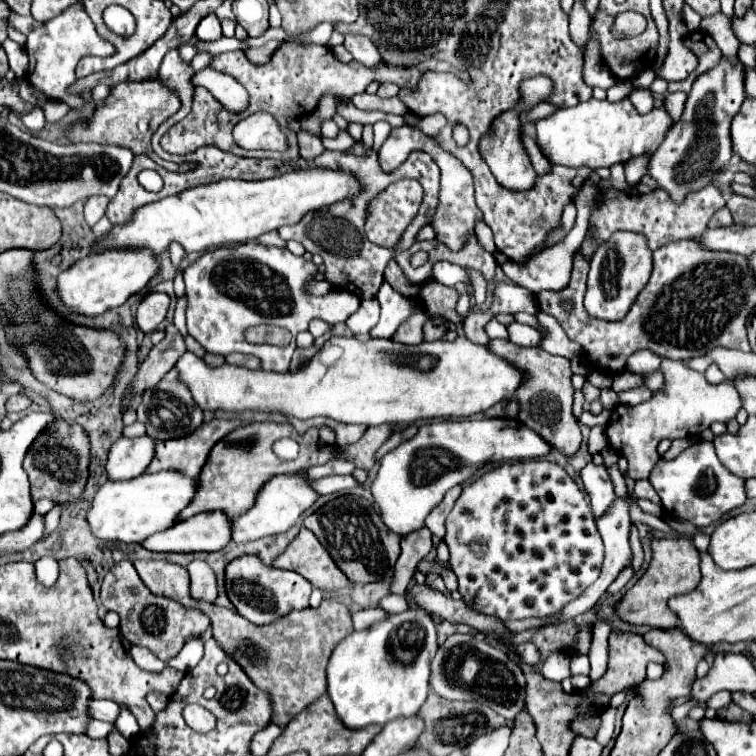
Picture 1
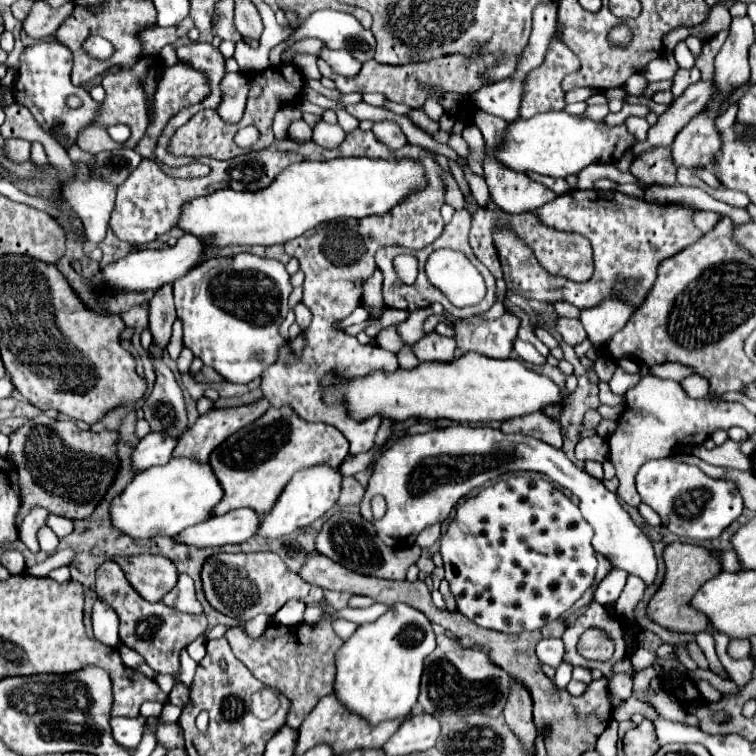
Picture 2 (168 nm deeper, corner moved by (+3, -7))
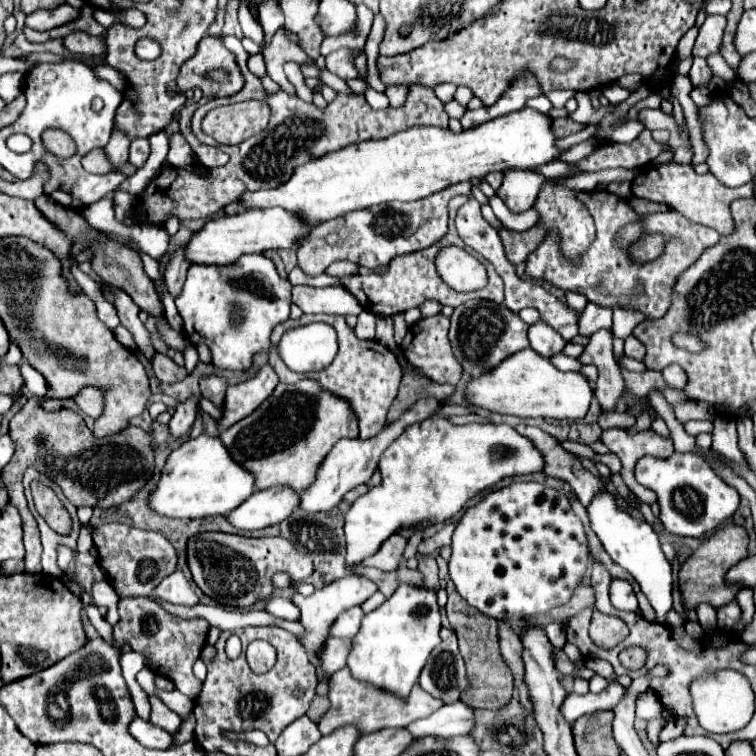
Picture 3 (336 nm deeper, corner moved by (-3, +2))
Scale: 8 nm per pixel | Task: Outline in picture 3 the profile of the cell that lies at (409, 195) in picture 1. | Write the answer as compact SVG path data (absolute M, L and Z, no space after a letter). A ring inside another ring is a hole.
M457 195L449 201L449 233L435 245L435 247L429 247L427 251L415 251L415 253L409 253L409 255L401 255L401 257L395 257L389 267L387 267L387 273L385 275L369 275L369 277L363 277L363 279L351 279L351 277L341 277L341 287L347 289L353 297L357 297L359 305L365 309L365 311L371 311L375 315L397 315L397 313L405 313L403 309L413 309L413 307L419 307L423 301L427 299L433 299L441 305L449 305L449 307L459 307L461 303L469 301L469 299L487 299L487 301L495 301L495 303L503 303L503 279L497 275L497 271L493 269L493 265L489 261L483 261L479 259L485 269L487 269L487 275L489 275L489 281L487 281L487 287L483 287L481 291L473 291L473 293L457 293L453 291L449 285L443 283L443 279L439 279L439 273L437 273L437 267L435 267L435 257L437 257L437 251L443 247L443 245L459 245L461 247L461 237L457 235L455 231L455 213L457 209L467 201L467 197L463 195Z

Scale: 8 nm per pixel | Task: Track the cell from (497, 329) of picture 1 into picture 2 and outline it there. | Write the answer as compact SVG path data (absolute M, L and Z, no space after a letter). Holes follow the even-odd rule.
M515 340L515 344L513 344L513 352L515 354L519 354L523 360L527 360L527 362L531 362L531 364L543 364L545 362L545 358L539 354L539 352L535 352L535 348L529 344L529 342L523 342L523 340Z

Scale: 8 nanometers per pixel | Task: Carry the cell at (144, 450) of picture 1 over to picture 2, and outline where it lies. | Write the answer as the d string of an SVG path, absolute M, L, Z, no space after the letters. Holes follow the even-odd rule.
M149 432L145 438L137 442L131 452L131 468L133 472L143 472L151 466L165 464L171 458L175 448L175 440L169 440L163 432Z

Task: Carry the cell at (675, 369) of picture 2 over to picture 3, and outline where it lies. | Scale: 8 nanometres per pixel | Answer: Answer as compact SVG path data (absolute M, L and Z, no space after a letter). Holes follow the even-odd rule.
M623 353L621 357L617 357L617 363L619 363L619 367L623 367L623 369L627 369L627 371L637 371L637 373L643 373L643 371L645 371L645 365L643 365L641 361L631 359L631 357L627 357L625 353Z

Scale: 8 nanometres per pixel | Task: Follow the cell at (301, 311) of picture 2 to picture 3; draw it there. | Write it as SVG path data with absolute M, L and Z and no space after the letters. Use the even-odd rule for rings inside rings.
M295 285L293 287L293 303L303 313L333 313L333 315L359 315L363 309L359 307L359 301L343 291L341 287L305 287Z

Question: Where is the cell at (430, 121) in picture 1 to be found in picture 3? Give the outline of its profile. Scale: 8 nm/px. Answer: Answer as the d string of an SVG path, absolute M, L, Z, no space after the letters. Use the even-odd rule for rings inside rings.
M439 83L439 85L435 85L435 95L437 95L443 103L447 103L447 101L453 99L455 89L457 89L457 85L453 85L453 83Z

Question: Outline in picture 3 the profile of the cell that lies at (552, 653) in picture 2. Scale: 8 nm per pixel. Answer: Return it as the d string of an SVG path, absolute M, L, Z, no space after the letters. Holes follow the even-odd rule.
M549 623L547 627L545 627L545 631L547 631L547 637L553 641L553 645L555 647L563 647L565 645L565 627L563 625L559 625L559 623Z

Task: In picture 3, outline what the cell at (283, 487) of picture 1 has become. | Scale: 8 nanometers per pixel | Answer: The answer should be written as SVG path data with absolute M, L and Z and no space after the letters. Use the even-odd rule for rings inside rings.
M433 397L419 399L419 401L417 401L413 407L409 407L397 421L387 423L387 425L381 429L381 433L377 433L375 437L371 437L371 439L359 439L359 437L357 437L357 439L341 439L341 441L331 449L331 453L327 455L327 459L321 463L319 475L317 475L315 483L313 483L307 491L303 491L303 495L301 495L301 505L299 505L299 507L301 507L303 511L307 511L307 513L331 511L333 507L337 507L337 505L341 503L341 499L345 497L347 491L355 489L357 485L365 485L365 483L371 479L373 471L377 469L379 457L381 457L381 453L389 447L389 443L393 443L393 441L405 431L405 427L409 427L409 425L413 425L413 423L417 423L417 421L423 421L423 419L433 417L433 415L437 413L439 405L441 405L441 403L439 403L437 399L433 399Z

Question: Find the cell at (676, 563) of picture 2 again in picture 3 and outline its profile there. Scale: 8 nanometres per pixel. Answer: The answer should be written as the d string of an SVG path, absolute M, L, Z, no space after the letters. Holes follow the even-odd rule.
M727 523L725 527L717 529L707 543L703 543L679 569L679 589L685 601L687 609L695 609L699 603L709 603L715 609L727 605L735 599L735 595L743 589L741 583L727 583L727 571L739 563L743 557L747 557L747 545L749 535L741 525Z

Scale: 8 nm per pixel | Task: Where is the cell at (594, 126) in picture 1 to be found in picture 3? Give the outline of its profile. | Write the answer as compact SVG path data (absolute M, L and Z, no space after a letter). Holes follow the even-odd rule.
M529 107L463 129L461 133L439 127L411 127L381 141L357 143L311 159L303 167L297 167L283 187L247 193L239 201L253 209L283 207L305 215L311 223L323 223L349 211L395 199L417 201L459 181L485 179L493 171L535 169L557 159L561 149L555 147L555 141L549 117Z

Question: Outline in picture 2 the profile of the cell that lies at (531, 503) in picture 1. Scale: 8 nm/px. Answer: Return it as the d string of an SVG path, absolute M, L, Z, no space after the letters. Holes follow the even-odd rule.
M509 476L483 488L457 508L453 522L441 536L445 578L457 600L457 610L481 628L511 634L537 630L557 620L595 580L597 554L591 536L593 528L581 516L579 506L543 476Z

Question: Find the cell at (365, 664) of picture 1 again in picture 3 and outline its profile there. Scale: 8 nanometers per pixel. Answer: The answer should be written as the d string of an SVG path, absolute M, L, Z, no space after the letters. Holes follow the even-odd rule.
M403 583L381 607L363 617L361 629L353 639L347 667L355 679L367 681L405 699L411 687L419 681L419 671L429 653L439 645L439 629L441 613L435 591Z

